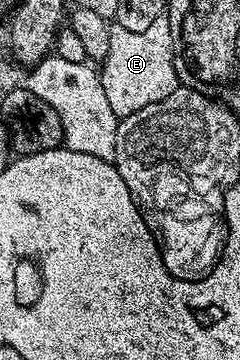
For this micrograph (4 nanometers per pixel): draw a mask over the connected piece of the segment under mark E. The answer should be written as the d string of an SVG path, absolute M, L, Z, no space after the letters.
M167 17L154 20L146 32L126 32L126 28L113 25L110 29L110 52L106 52L99 76L102 88L106 88L106 101L118 120L146 108L146 104L158 104L158 100L170 96L178 83Z

